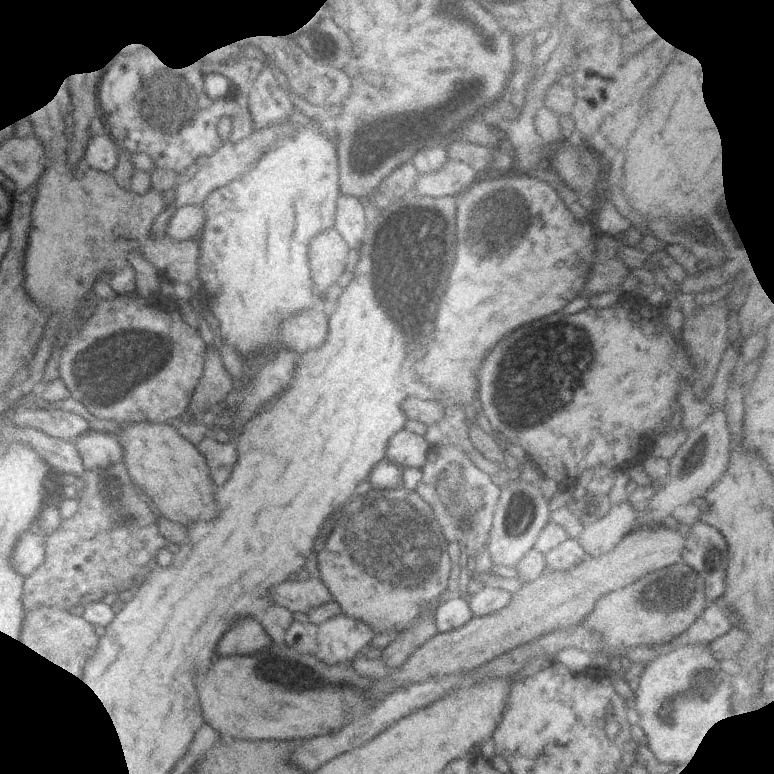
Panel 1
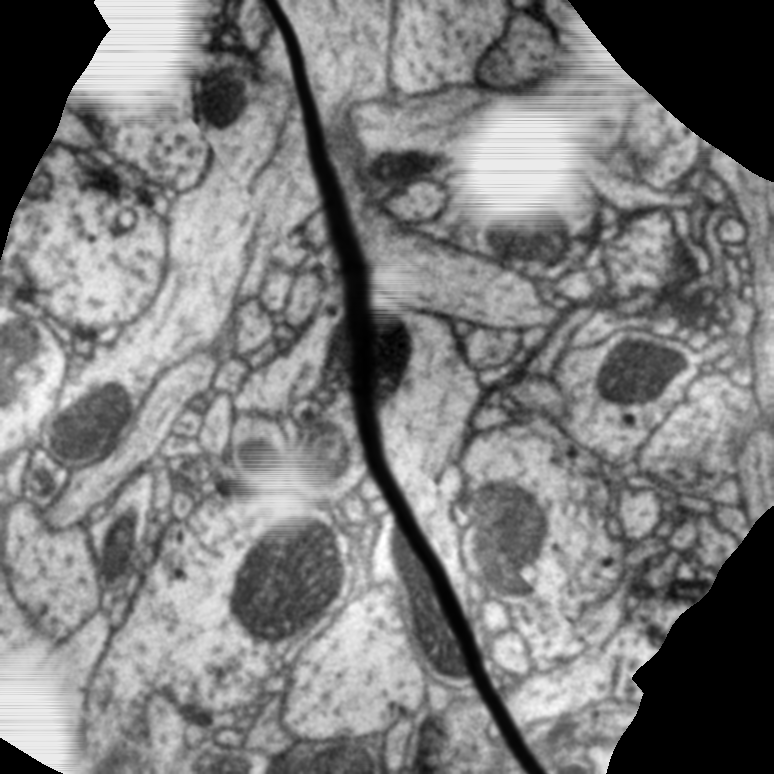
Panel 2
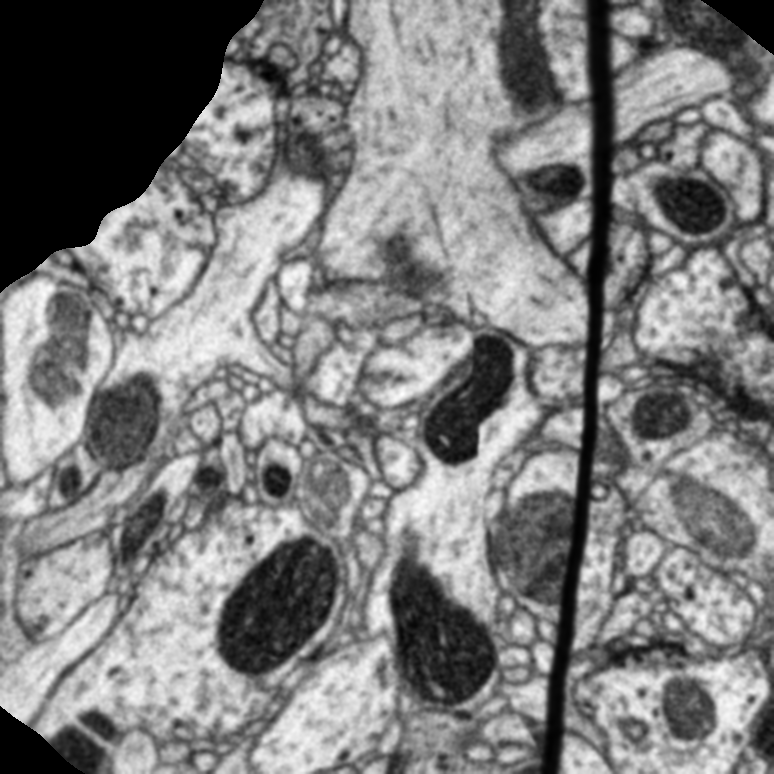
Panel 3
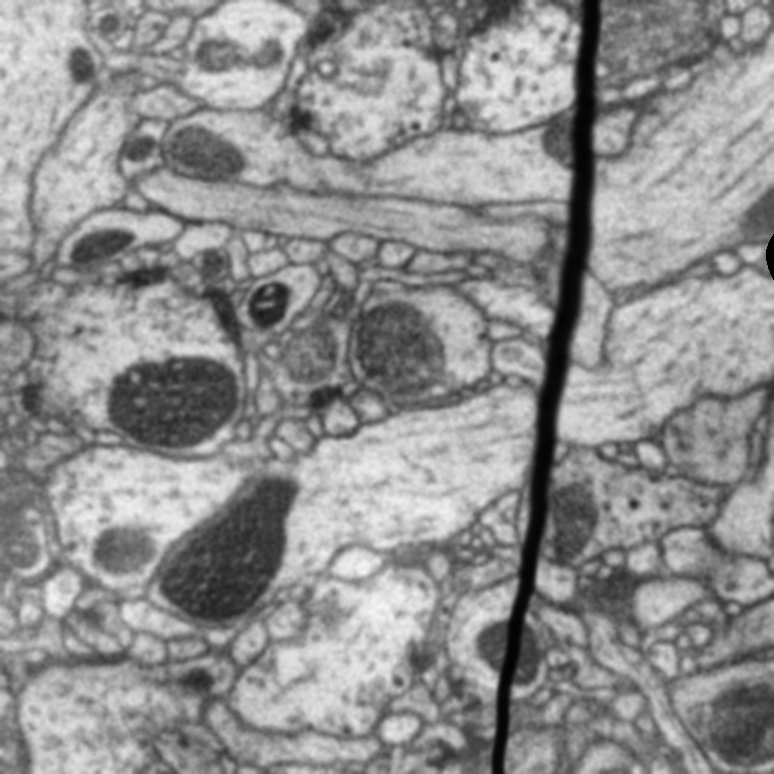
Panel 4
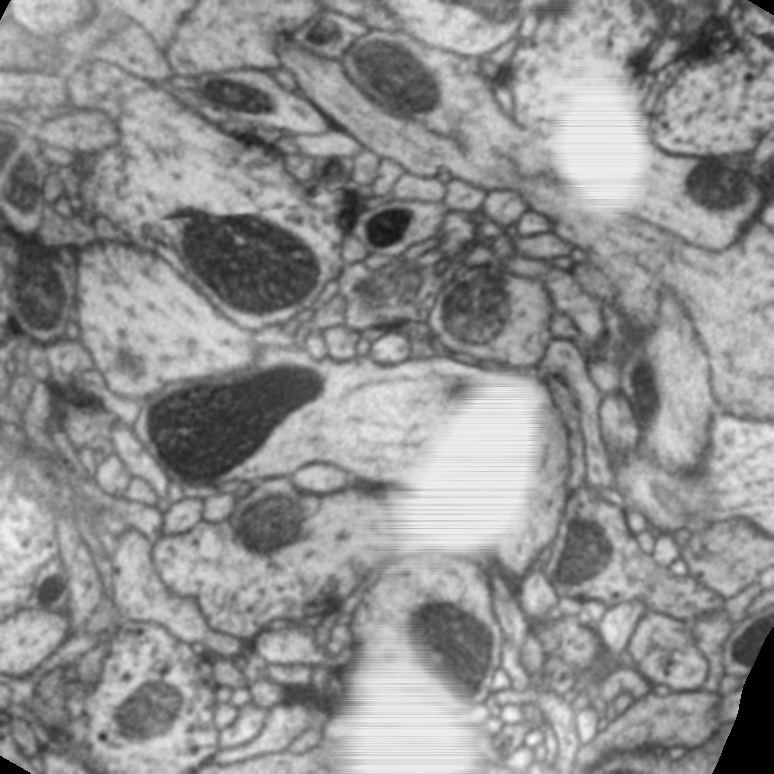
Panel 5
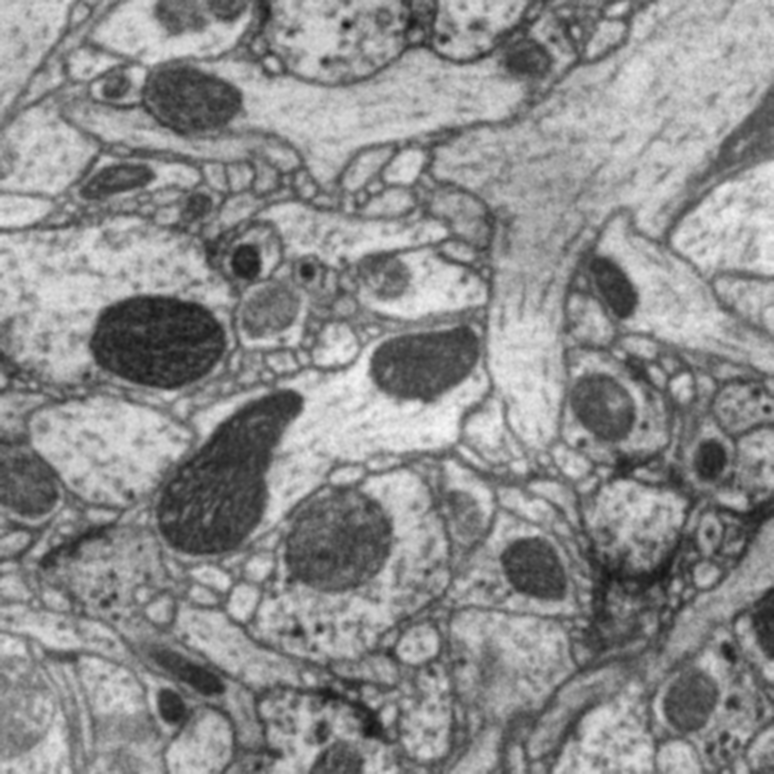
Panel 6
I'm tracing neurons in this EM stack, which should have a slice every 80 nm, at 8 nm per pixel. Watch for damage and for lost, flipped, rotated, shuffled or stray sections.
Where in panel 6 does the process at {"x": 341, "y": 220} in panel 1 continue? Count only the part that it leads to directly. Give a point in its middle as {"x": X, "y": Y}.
{"x": 242, "y": 603}

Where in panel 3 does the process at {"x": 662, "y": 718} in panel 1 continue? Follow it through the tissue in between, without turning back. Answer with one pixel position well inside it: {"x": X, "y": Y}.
{"x": 57, "y": 342}

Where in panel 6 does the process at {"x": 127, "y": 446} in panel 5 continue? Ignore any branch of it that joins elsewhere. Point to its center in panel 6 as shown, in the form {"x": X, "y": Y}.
{"x": 221, "y": 581}

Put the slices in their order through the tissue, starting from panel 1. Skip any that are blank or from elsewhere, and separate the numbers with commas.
1, 4, 5, 2, 6, 3

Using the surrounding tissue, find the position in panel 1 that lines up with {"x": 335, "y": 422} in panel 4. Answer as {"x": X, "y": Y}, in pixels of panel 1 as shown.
{"x": 406, "y": 443}

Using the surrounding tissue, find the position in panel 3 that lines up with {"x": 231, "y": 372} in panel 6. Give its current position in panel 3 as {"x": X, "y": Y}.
{"x": 353, "y": 553}

